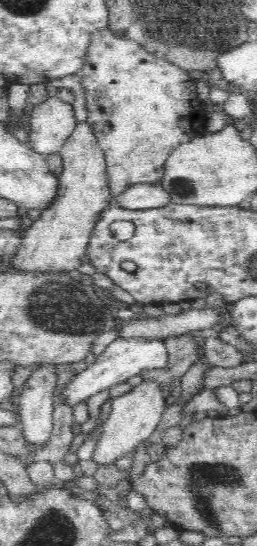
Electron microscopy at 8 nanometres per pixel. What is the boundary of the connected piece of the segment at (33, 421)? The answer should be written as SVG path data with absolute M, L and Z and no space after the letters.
M43 363L36 373L31 375L27 381L26 389L18 398L18 413L20 414L20 424L26 444L44 445L50 441L54 427L54 402L53 395L57 391L57 366L55 363Z

